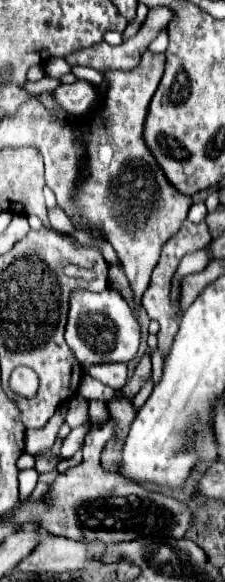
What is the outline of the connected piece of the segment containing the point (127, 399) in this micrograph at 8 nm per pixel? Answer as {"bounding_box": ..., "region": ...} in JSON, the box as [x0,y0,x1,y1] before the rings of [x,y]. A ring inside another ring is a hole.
{"bounding_box":[105,354,151,440],"region":[[[145,354],[139,360],[139,364],[137,364],[133,376],[127,380],[127,384],[117,390],[117,396],[113,400],[105,402],[107,410],[109,410],[109,418],[115,420],[113,438],[123,440],[127,436],[129,426],[135,420],[135,414],[137,414],[135,408],[133,408],[133,398],[139,392],[139,388],[145,384],[145,380],[149,378],[149,374],[151,374],[151,358]]]}

